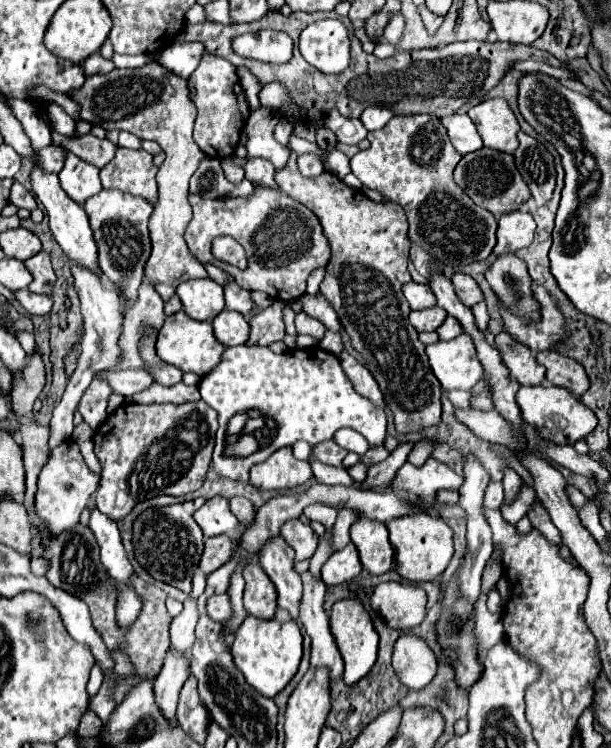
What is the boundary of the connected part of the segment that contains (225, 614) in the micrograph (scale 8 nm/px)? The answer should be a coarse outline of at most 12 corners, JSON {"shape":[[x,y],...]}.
{"shape":[[226,594],[212,596],[206,612],[214,622],[230,618]]}

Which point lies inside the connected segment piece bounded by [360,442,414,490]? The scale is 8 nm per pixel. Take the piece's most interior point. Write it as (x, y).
(379, 476)

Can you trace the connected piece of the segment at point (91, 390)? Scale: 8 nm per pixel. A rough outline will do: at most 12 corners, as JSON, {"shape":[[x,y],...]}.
{"shape":[[94,378],[78,404],[96,430],[106,418],[110,386]]}

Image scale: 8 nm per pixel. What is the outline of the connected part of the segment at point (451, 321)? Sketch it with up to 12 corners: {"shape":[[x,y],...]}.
{"shape":[[446,318],[436,330],[440,340],[452,340],[462,334],[456,318]]}

